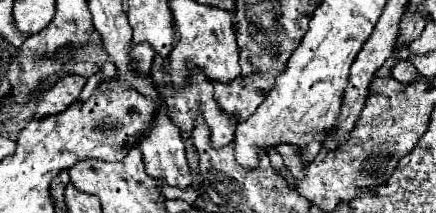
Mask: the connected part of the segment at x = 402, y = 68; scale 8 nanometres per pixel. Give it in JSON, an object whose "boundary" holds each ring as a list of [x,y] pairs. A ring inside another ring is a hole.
{"boundary":[[[402,61],[402,63],[398,63],[398,65],[392,69],[392,77],[394,77],[396,81],[400,81],[400,83],[412,83],[412,81],[416,81],[416,79],[420,77],[420,73],[416,71],[416,67],[414,67],[412,63]]]}

